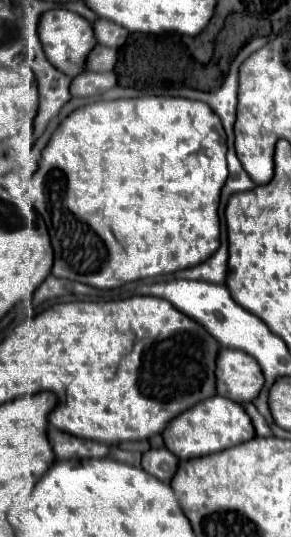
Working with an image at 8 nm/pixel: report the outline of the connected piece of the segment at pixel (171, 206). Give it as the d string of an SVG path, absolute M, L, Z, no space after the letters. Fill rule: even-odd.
M118 87L112 89L113 97L110 99L83 105L63 119L63 123L53 131L49 143L41 151L39 167L31 175L29 191L27 191L31 205L43 217L43 221L49 229L49 235L51 235L51 245L53 245L53 253L55 253L51 273L55 277L79 281L79 283L85 283L85 285L91 285L91 287L97 287L97 289L115 289L115 287L121 287L129 281L137 281L137 279L143 279L143 277L173 273L173 271L179 271L179 269L193 267L193 265L205 261L207 257L211 257L219 247L217 207L219 207L221 187L227 179L225 133L223 133L223 127L221 127L217 113L213 113L213 109L209 109L201 101L182 97L156 97L155 95L145 94L141 97L120 99L120 97L116 97L116 88Z

